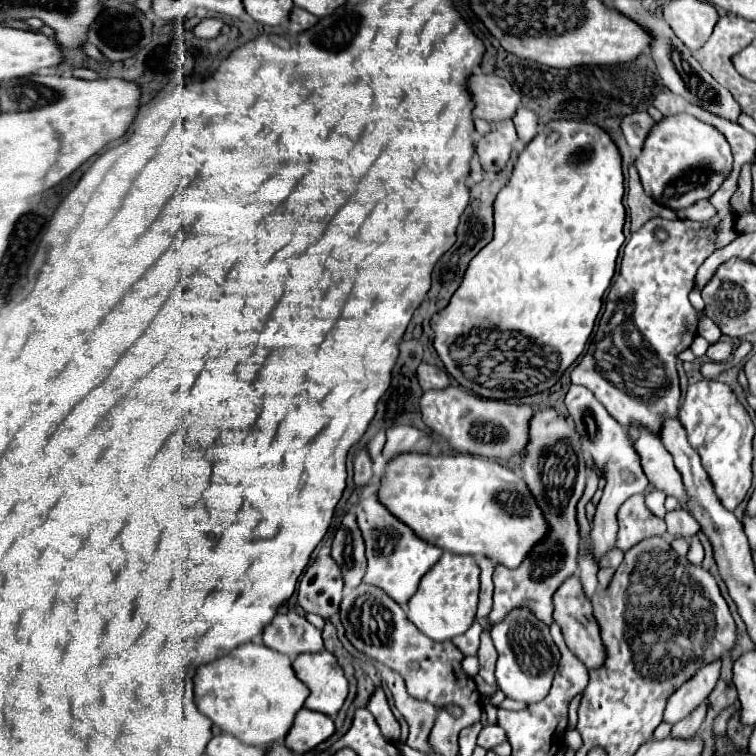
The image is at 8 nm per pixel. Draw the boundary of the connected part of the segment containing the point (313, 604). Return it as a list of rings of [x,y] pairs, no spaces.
[[[317,556],[299,582],[299,606],[329,620],[343,598],[341,568],[331,556]]]

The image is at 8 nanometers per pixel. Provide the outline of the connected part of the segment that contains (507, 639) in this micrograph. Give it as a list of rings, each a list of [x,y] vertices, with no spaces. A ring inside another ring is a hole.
[[[521,606],[511,610],[503,622],[493,624],[491,640],[499,652],[495,670],[499,690],[503,690],[507,698],[519,700],[523,704],[535,704],[543,700],[549,694],[551,680],[561,658],[559,648],[551,640],[549,628],[539,618],[535,618],[531,608]]]

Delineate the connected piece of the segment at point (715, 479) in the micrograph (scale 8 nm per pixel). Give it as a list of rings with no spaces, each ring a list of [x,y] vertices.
[[[699,380],[687,388],[685,400],[679,408],[679,420],[687,430],[687,438],[691,446],[701,456],[703,468],[707,470],[707,476],[715,488],[719,502],[733,512],[743,502],[753,480],[751,444],[753,444],[755,426],[747,410],[743,408],[743,404],[737,400],[737,396],[731,392],[727,384]]]

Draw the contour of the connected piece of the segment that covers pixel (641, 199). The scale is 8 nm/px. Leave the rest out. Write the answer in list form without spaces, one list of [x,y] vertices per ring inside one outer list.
[[[629,168],[629,192],[627,192],[627,206],[629,206],[629,214],[631,214],[631,230],[635,232],[639,226],[643,226],[643,222],[647,222],[647,218],[655,218],[655,216],[663,216],[663,218],[671,218],[675,220],[675,212],[667,206],[657,204],[653,198],[649,198],[643,192],[639,174],[635,168]]]

